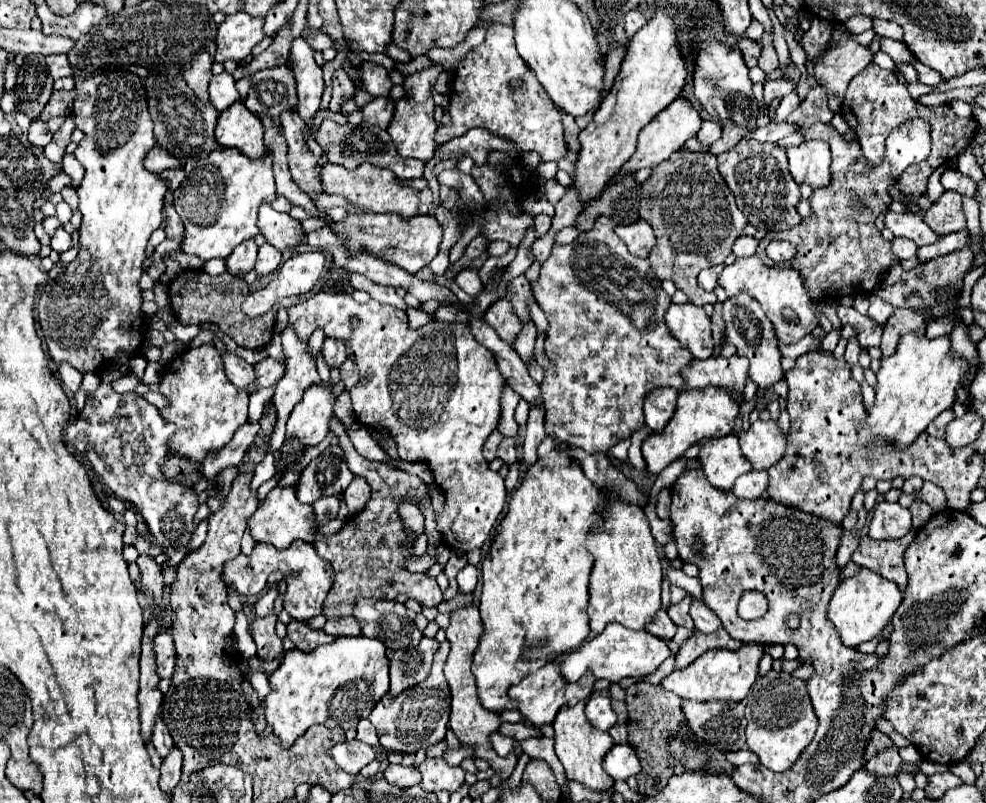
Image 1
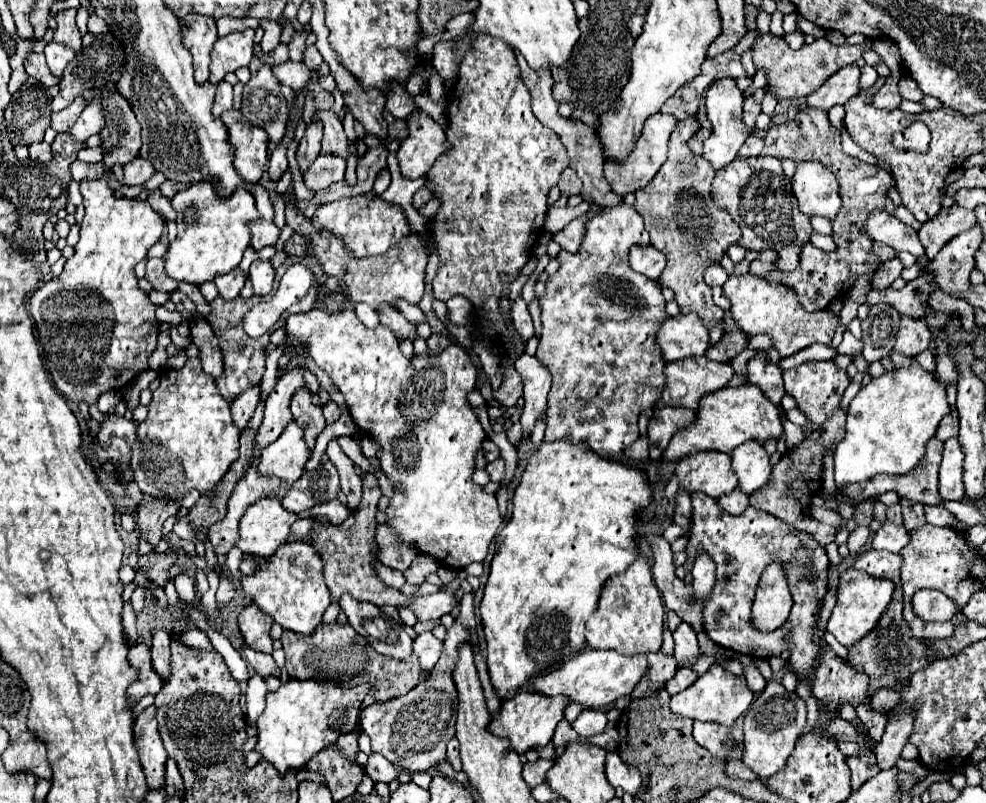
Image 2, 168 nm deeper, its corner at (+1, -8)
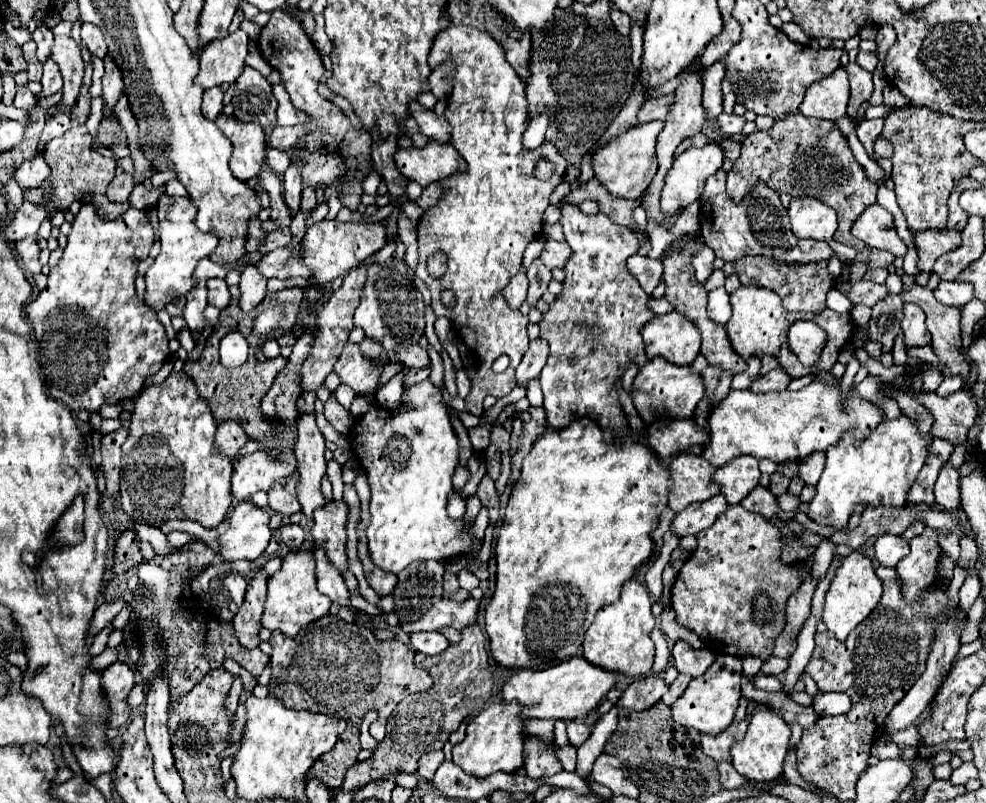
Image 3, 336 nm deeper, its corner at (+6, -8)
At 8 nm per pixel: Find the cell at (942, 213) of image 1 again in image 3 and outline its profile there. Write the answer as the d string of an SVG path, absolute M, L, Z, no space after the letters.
M926 230L926 232L918 232L914 234L914 242L916 242L916 250L918 250L918 270L920 272L932 272L934 262L946 254L952 252L960 246L960 232L956 230Z

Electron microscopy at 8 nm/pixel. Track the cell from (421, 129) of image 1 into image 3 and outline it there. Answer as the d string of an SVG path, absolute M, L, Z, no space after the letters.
M428 140L424 148L398 150L394 160L398 170L422 188L458 172L466 172L464 158L456 152L456 148L452 144L436 144L436 140Z

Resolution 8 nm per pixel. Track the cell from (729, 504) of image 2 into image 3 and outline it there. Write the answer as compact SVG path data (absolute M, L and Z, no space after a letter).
M714 496L706 502L700 502L700 504L690 504L688 508L684 508L684 512L676 514L674 520L670 522L670 532L676 536L676 538L684 538L684 536L690 536L690 534L698 534L706 528L710 528L716 518L728 508L724 496Z

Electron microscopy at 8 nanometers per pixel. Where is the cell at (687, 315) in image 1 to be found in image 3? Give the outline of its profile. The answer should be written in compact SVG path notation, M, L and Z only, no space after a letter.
M678 312L654 316L642 330L648 358L662 356L676 366L690 366L700 350L700 332Z

